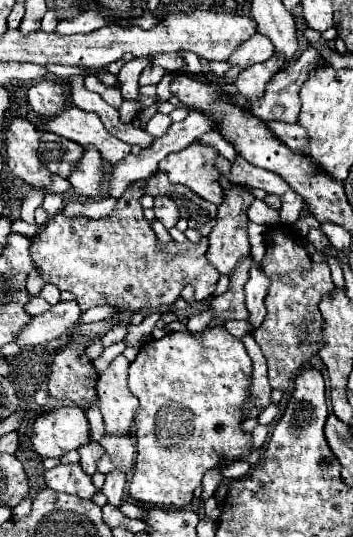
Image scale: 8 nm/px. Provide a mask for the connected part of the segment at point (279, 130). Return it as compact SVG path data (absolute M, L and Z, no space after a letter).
M269 121L267 129L277 135L281 143L285 143L291 151L301 151L305 147L305 129L297 123L281 123L281 121Z

